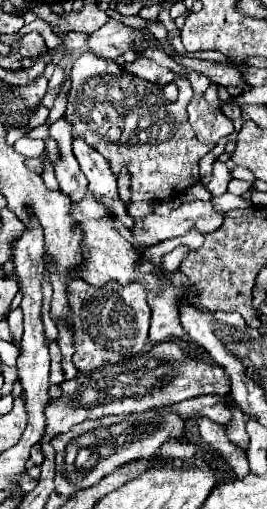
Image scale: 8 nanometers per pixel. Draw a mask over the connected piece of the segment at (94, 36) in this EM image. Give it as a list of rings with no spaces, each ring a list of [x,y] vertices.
[[[111,19],[101,29],[87,35],[89,51],[97,57],[109,59],[109,57],[123,55],[127,49],[131,49],[131,43],[143,47],[143,43],[139,39],[135,39],[133,33],[135,33],[135,29],[125,27],[117,19]]]

